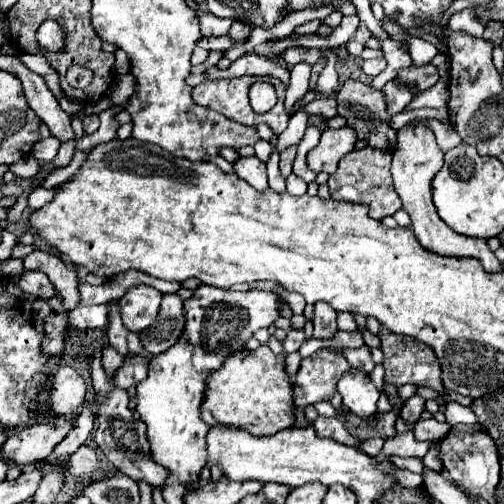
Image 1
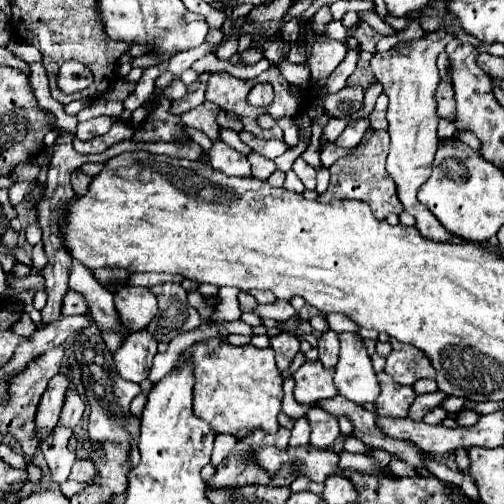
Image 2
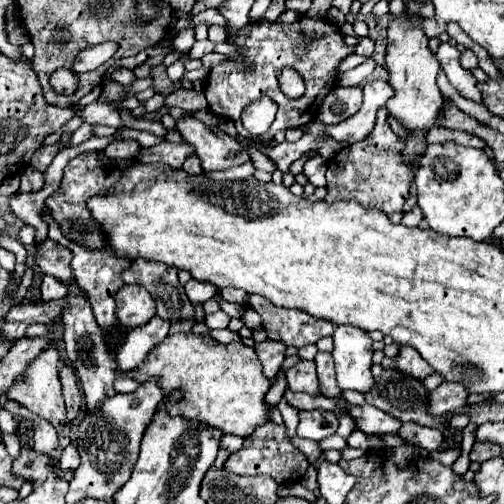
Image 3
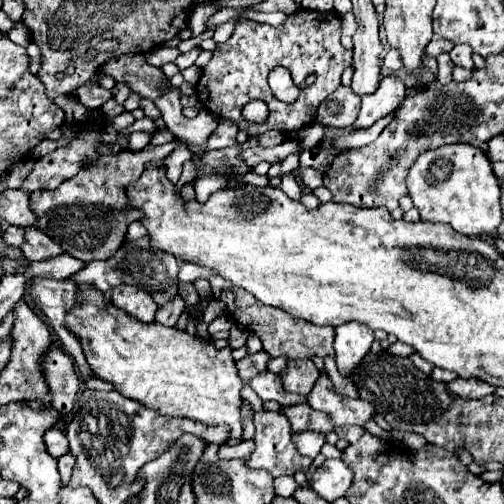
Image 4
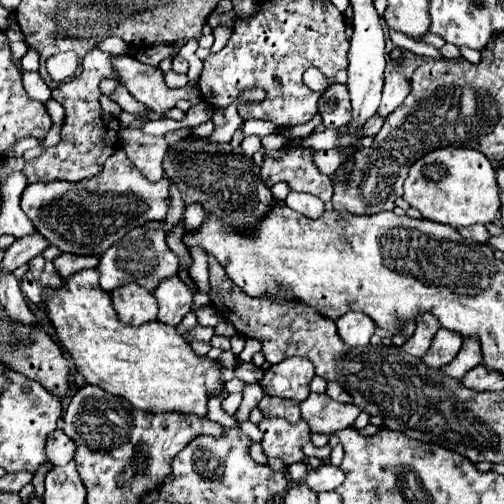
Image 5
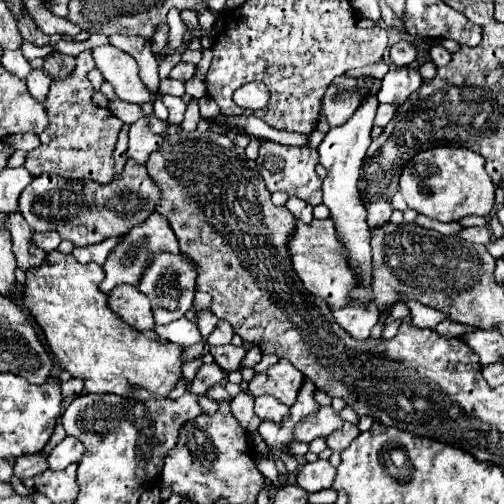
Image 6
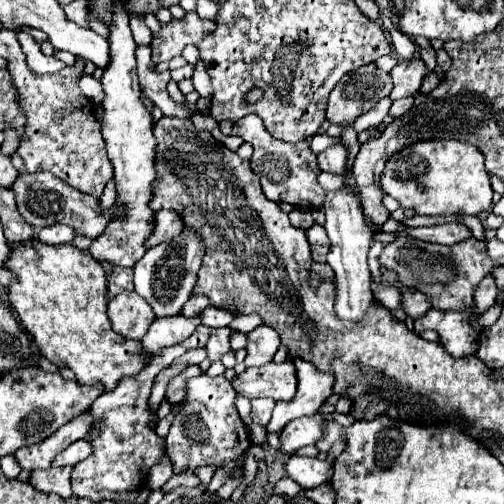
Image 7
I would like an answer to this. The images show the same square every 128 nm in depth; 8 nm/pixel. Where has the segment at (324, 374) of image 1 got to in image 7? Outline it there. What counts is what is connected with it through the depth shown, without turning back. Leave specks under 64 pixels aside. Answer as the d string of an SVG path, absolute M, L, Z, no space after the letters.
M286 360L282 364L270 362L270 364L260 366L260 368L246 368L242 374L238 374L234 378L232 386L240 396L246 396L250 400L262 398L262 396L268 396L272 400L292 400L292 396L296 394L296 368L290 360Z

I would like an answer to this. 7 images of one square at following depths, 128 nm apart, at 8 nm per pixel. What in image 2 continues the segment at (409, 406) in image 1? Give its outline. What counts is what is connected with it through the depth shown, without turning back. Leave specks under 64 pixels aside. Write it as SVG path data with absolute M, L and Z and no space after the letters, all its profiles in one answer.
M440 390L434 392L434 394L420 394L420 396L414 400L408 416L410 416L412 420L422 420L424 414L428 414L428 412L434 410L434 408L438 408L446 396L448 396L448 394L444 394L444 392L440 392Z

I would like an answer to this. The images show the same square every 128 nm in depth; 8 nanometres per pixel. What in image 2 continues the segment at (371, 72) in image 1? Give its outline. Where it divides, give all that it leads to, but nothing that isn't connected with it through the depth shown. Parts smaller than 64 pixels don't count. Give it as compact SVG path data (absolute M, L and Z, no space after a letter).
M428 38L400 42L388 52L376 52L370 66L378 82L384 86L384 94L388 96L390 152L386 160L386 170L396 182L398 198L404 204L404 210L416 218L416 228L420 230L424 238L462 242L448 236L448 232L444 232L444 228L436 224L436 216L432 216L432 212L428 212L424 204L420 204L416 198L420 184L424 184L424 180L428 180L432 172L432 160L440 142L436 134L438 114L436 114L434 92L436 92L436 86L440 84L436 58L444 50L444 46L446 46L446 40L428 40Z

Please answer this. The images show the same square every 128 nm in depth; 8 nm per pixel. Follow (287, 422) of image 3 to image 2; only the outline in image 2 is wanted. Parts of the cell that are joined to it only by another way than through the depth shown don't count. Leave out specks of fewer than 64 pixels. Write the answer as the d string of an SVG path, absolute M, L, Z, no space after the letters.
M288 378L288 380L284 380L282 412L284 412L290 418L296 421L298 418L306 414L310 406L298 403L294 398L293 391L294 391L294 378Z

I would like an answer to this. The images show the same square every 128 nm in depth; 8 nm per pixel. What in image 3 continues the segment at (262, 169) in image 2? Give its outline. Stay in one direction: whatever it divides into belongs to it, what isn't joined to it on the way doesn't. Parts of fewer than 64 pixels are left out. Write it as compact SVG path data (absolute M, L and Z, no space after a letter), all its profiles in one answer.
M249 160L248 162L235 166L224 171L213 171L207 172L203 170L203 174L215 181L234 181L234 180L244 180L248 177L254 175L256 168L253 165L253 161Z

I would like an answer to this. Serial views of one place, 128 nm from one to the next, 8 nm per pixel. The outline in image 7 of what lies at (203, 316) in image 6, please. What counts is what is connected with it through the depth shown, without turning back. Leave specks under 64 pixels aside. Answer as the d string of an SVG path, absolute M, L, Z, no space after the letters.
M202 324L186 340L170 348L158 350L156 354L150 356L148 364L136 376L122 378L114 390L104 392L102 396L94 400L94 404L88 410L92 412L92 416L96 416L96 428L92 428L92 436L88 436L94 452L92 456L88 456L86 460L74 466L72 492L76 496L84 496L84 498L100 502L102 498L114 498L114 494L126 496L130 490L140 488L146 482L148 470L162 458L162 452L164 452L162 450L164 440L160 440L156 432L150 430L148 426L150 422L148 396L154 384L154 378L160 372L160 368L168 368L176 358L180 358L188 350L202 348L208 342L208 332L210 328Z

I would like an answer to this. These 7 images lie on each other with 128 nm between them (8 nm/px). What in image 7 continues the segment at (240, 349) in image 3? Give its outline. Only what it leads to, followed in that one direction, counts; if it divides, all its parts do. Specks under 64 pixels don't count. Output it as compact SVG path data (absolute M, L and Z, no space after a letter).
M30 238L28 242L12 244L12 252L8 254L4 268L14 274L14 280L8 286L10 306L18 314L28 334L32 334L40 354L52 364L70 368L80 384L102 382L106 390L112 390L120 378L134 376L140 372L140 368L144 368L148 356L136 350L138 342L124 340L112 332L110 320L106 316L106 272L86 250L78 250L72 242L52 246L40 242L38 238Z

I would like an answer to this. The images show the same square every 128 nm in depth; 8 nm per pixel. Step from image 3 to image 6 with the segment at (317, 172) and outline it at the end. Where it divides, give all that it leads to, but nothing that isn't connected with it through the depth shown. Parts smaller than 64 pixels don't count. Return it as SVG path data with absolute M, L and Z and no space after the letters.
M260 142L260 152L256 158L258 172L262 174L266 188L270 192L286 192L288 196L296 196L312 206L322 204L322 180L314 172L318 164L318 152L314 148L298 148L298 146L282 146L274 142Z

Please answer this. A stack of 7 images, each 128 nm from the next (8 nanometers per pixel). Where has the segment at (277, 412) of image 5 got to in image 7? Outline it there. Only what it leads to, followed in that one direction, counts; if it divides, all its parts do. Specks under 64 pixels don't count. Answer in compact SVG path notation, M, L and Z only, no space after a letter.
M256 398L252 400L252 420L260 426L266 426L270 422L270 414L274 408L274 400L264 400L264 398Z

